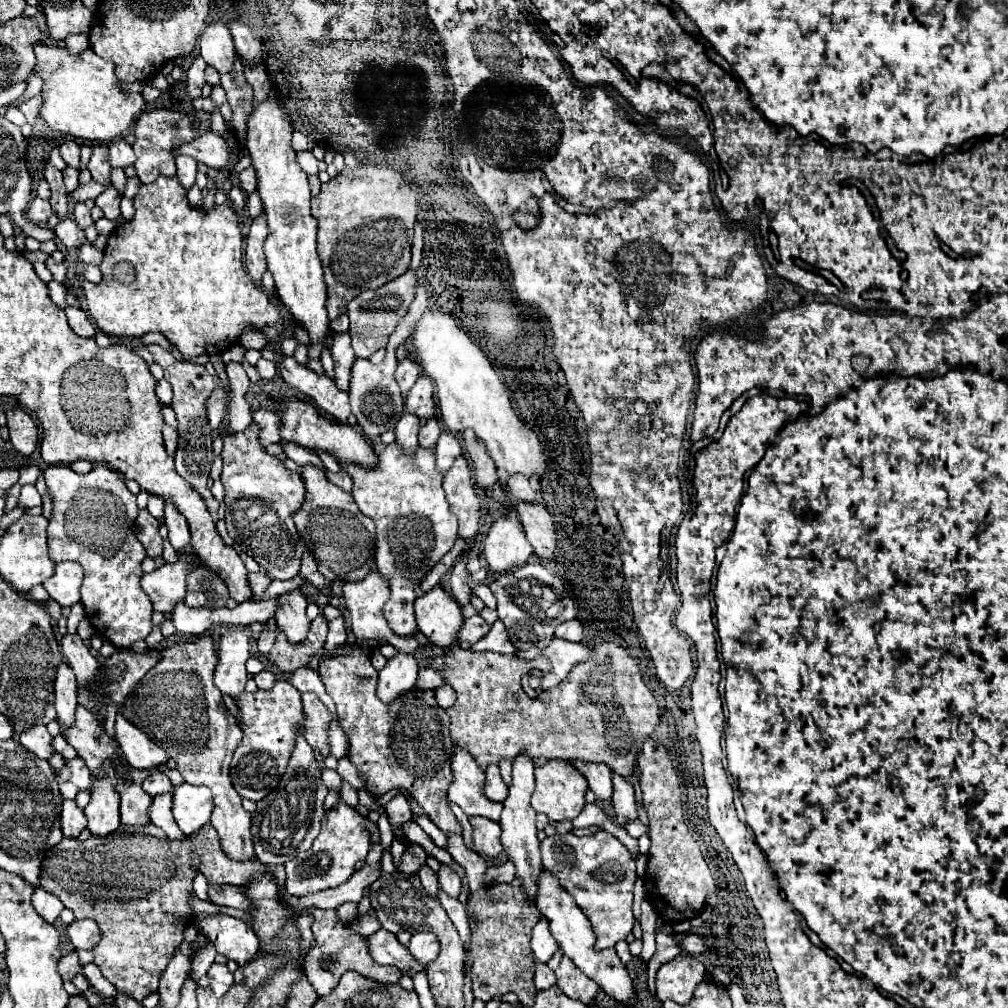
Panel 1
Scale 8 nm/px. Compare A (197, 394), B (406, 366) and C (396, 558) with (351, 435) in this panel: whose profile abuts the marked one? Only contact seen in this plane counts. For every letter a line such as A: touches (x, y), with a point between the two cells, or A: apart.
A: apart
B: apart
C: touches (361, 465)

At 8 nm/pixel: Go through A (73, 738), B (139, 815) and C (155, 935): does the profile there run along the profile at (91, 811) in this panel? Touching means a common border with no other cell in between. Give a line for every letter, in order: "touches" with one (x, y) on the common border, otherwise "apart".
A: touches (112, 769)
B: touches (119, 802)
C: touches (106, 834)

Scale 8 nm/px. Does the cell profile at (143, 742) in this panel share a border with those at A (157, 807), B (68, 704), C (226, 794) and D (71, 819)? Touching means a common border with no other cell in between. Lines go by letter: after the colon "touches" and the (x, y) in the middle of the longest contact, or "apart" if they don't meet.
A: apart
B: apart
C: touches (145, 733)
D: apart

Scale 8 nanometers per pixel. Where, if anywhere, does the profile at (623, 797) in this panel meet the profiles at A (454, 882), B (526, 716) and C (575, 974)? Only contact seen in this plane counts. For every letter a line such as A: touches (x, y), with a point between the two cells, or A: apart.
A: apart
B: touches (622, 776)
C: apart

